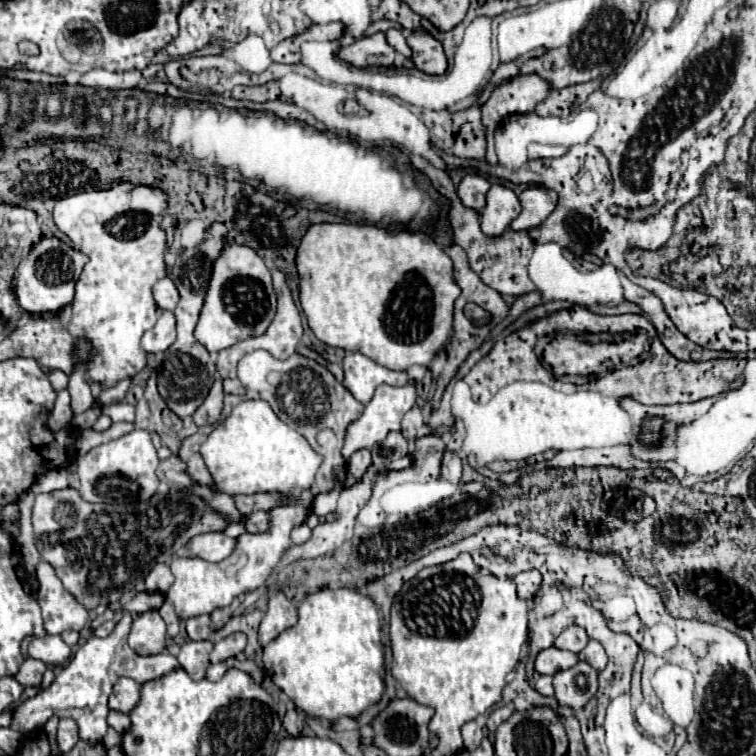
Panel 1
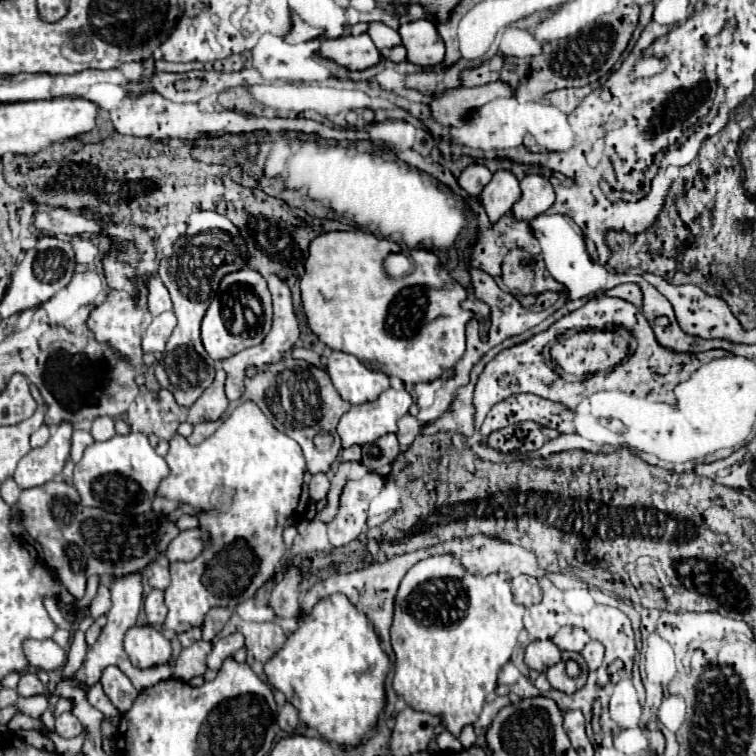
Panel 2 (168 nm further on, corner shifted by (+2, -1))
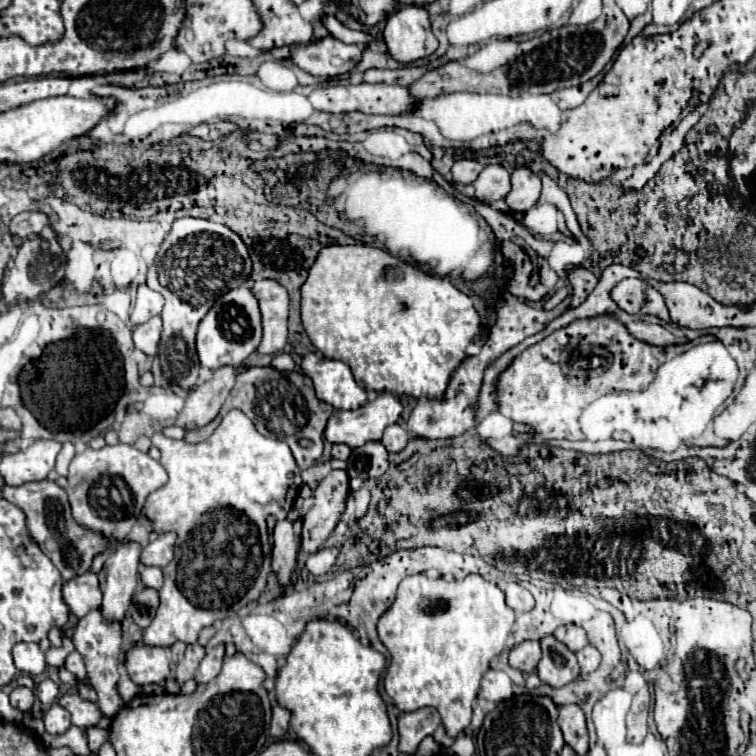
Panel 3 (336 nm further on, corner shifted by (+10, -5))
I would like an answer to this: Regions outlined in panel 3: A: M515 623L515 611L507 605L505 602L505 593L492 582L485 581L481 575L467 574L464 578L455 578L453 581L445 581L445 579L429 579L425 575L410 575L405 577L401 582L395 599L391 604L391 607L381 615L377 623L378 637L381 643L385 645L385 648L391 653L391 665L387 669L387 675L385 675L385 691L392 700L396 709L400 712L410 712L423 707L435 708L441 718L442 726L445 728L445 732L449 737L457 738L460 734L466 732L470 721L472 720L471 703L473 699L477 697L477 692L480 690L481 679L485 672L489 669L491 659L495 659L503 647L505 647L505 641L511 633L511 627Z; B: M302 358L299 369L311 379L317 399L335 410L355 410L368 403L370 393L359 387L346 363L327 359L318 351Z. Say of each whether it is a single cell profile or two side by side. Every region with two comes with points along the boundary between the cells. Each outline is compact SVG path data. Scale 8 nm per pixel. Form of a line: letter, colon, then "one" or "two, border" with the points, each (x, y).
A: one
B: one

